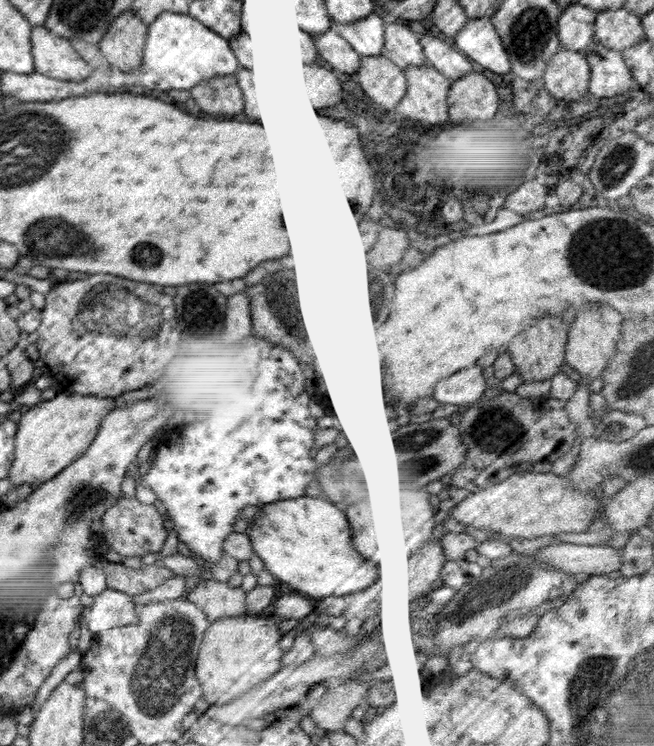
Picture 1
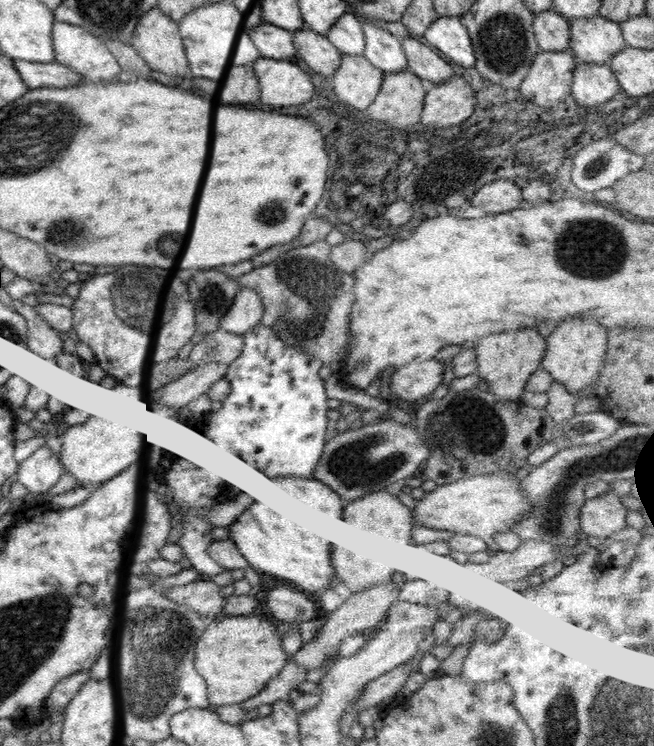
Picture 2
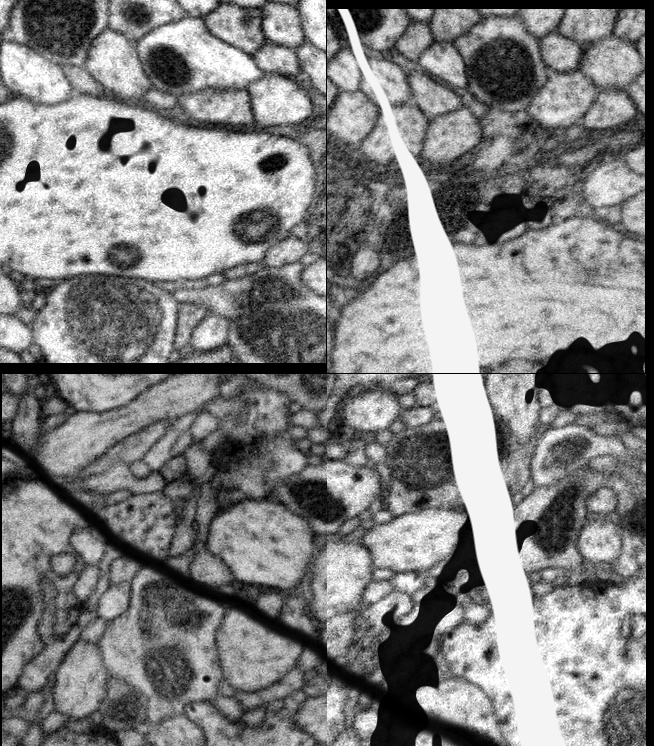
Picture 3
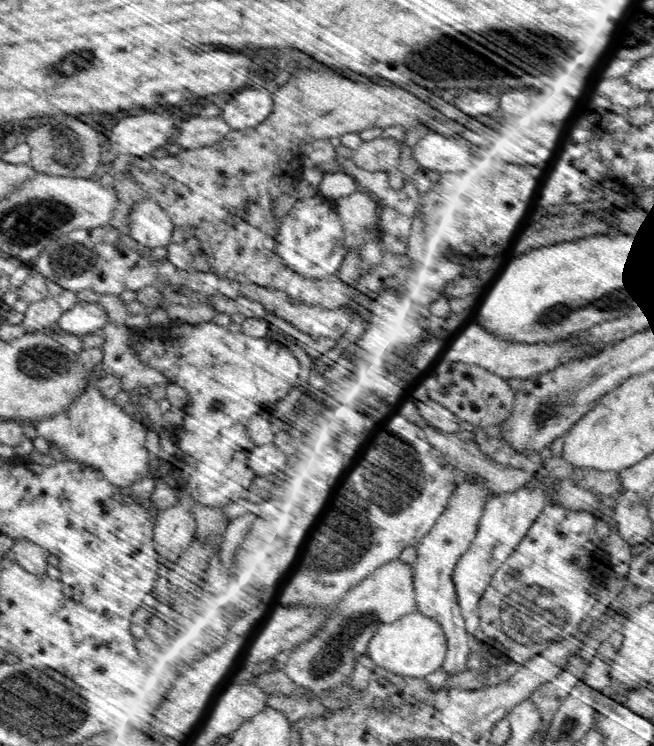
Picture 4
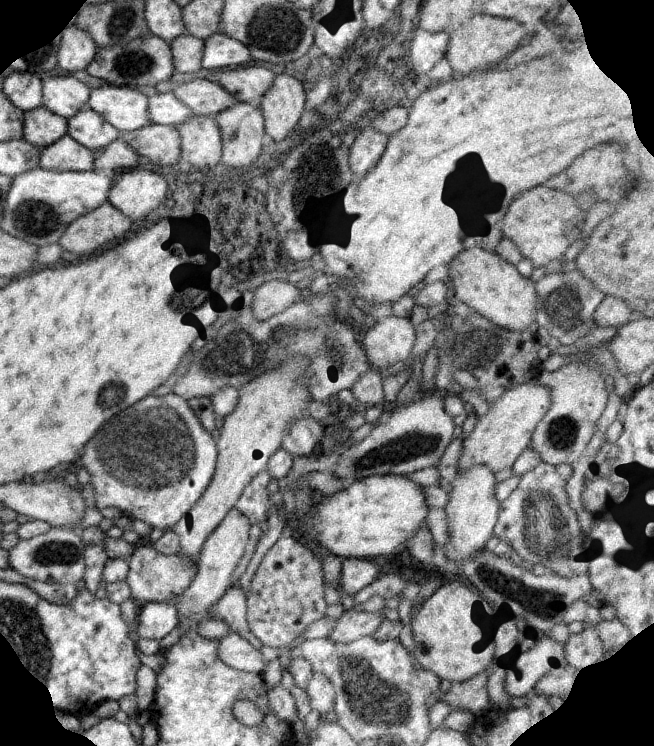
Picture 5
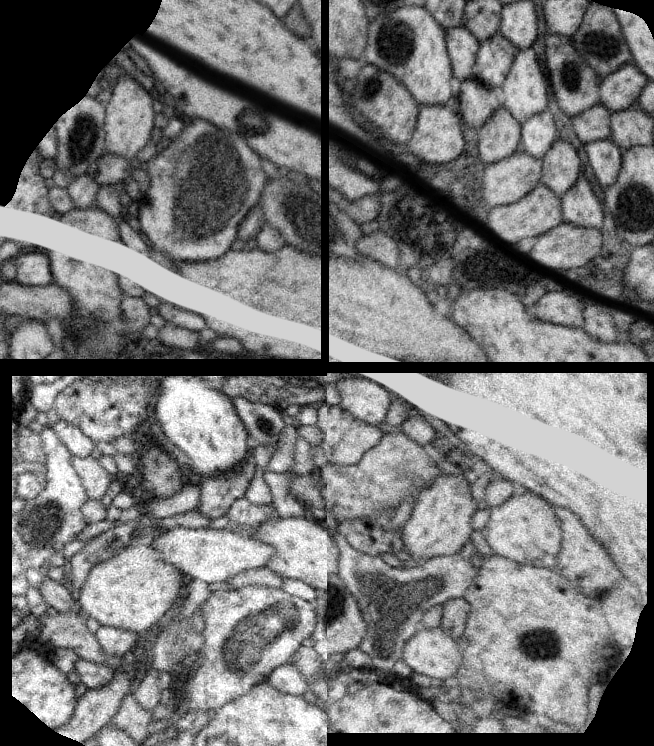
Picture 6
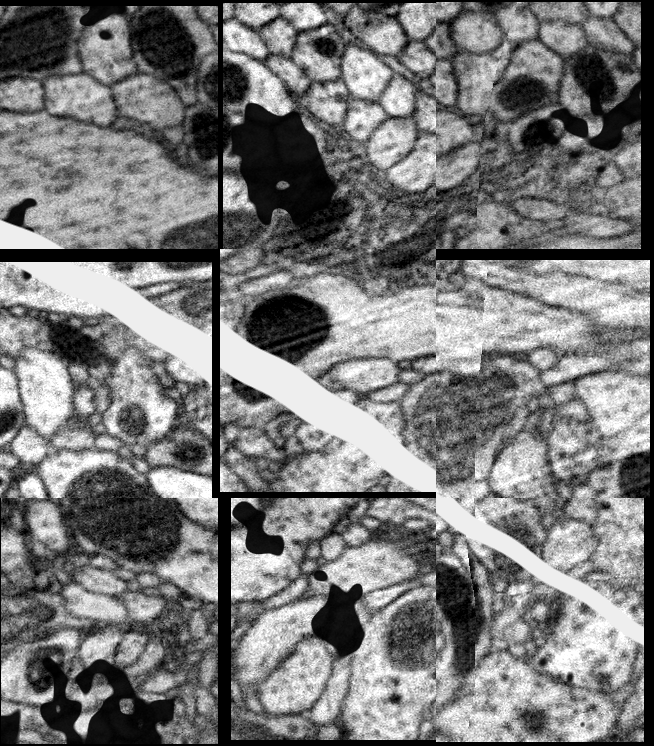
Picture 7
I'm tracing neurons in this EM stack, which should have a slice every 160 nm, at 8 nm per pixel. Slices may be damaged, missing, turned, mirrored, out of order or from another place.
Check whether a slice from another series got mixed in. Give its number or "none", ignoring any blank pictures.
4

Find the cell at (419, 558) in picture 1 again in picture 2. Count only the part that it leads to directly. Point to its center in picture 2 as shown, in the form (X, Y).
(362, 611)

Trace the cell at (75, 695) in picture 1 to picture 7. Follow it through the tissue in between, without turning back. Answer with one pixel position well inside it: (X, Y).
(97, 650)

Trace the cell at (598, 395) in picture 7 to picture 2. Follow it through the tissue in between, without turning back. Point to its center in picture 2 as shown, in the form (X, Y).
(574, 355)

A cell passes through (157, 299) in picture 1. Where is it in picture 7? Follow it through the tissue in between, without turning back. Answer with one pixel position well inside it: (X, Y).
(139, 412)

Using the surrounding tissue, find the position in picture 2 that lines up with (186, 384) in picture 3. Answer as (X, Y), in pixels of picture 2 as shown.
(202, 357)

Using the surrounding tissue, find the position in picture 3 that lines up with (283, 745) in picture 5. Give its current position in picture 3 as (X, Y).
(53, 626)

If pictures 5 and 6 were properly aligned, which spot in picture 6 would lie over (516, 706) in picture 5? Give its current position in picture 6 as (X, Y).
(73, 663)

